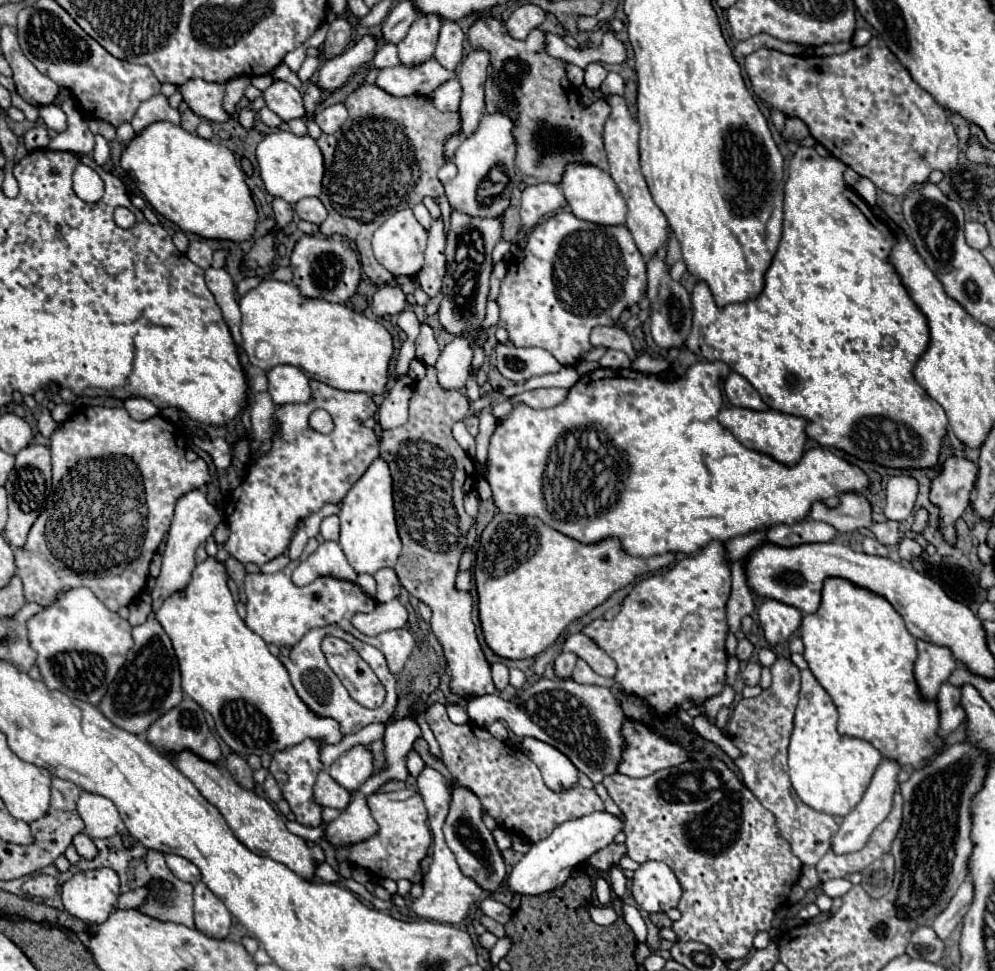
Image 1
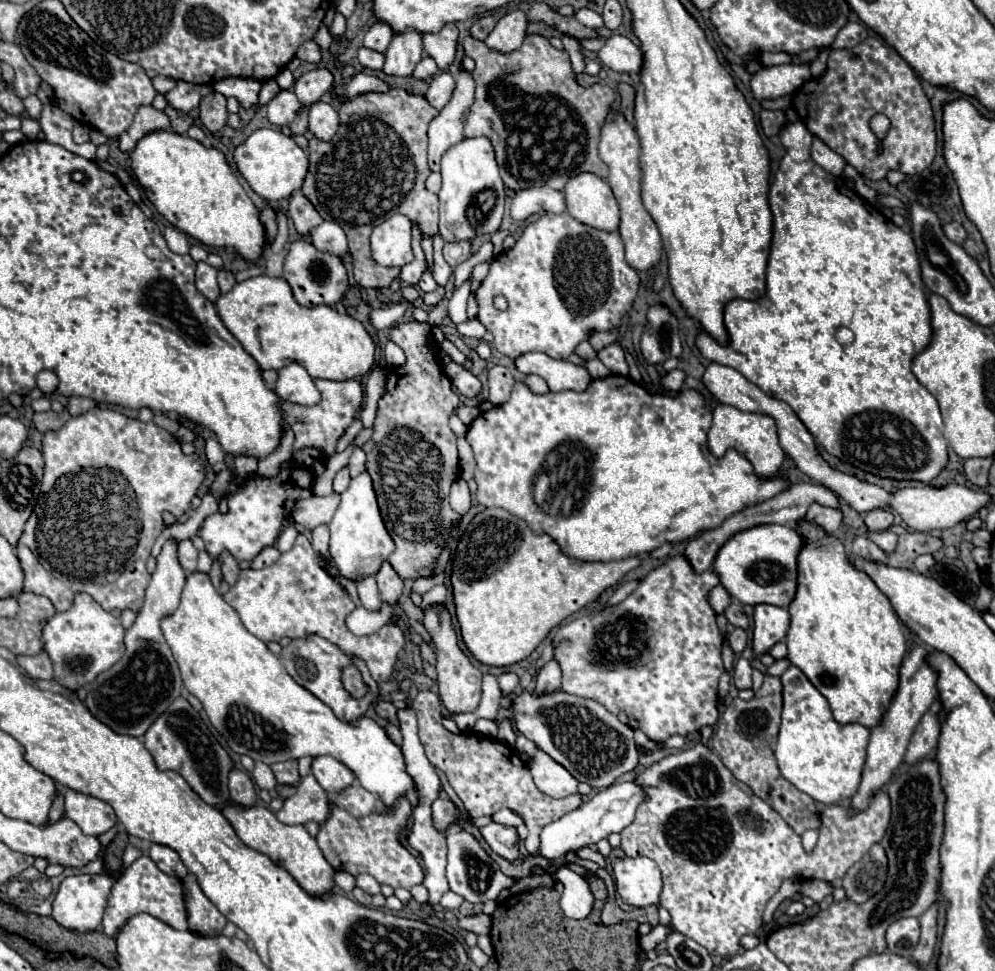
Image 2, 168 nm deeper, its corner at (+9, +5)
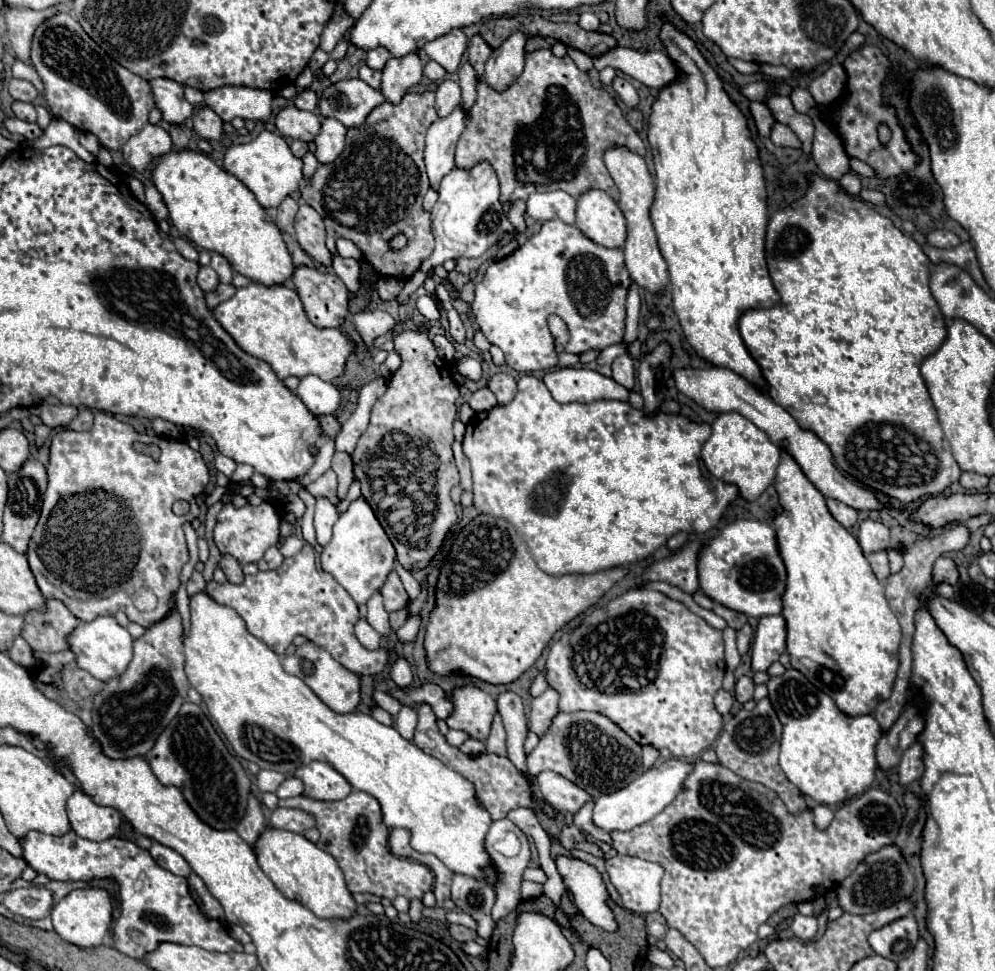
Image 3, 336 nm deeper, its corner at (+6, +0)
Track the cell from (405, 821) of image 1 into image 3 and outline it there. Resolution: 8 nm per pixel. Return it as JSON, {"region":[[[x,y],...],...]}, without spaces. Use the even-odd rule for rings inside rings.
{"region":[[[351,791],[341,801],[317,801],[303,795],[281,799],[279,807],[291,807],[301,809],[315,817],[315,827],[319,829],[321,837],[317,841],[317,847],[329,853],[337,865],[341,867],[347,887],[351,893],[377,893],[379,897],[395,899],[397,895],[403,895],[407,899],[423,899],[427,891],[431,891],[433,885],[433,873],[425,865],[415,865],[409,859],[395,857],[389,851],[387,845],[387,827],[381,819],[381,807],[375,797],[363,791]]]}

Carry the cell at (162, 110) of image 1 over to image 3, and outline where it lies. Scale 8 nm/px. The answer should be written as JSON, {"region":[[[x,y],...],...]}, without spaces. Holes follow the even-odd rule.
{"region":[[[147,123],[137,135],[133,135],[123,151],[125,161],[137,171],[143,173],[145,169],[149,169],[153,165],[155,159],[163,157],[165,153],[169,153],[173,149],[171,137],[165,129],[161,129],[159,125],[151,125]]]}

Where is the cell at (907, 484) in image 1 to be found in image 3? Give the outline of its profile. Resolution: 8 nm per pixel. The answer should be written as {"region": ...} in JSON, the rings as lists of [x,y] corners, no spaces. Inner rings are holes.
{"region":[[[865,519],[859,525],[857,541],[865,553],[875,553],[875,551],[887,551],[889,549],[889,529],[879,523]]]}

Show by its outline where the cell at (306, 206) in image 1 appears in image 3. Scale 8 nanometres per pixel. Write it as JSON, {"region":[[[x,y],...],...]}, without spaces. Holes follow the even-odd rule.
{"region":[[[301,205],[299,213],[295,217],[295,235],[299,245],[303,247],[303,251],[307,255],[311,255],[317,263],[329,267],[333,263],[333,257],[329,253],[329,249],[325,247],[325,225],[323,219],[319,217],[319,213],[309,207],[309,205]]]}

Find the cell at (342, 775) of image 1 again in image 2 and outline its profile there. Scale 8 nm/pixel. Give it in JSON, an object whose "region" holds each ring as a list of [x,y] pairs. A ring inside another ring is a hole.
{"region":[[[332,756],[314,758],[312,774],[328,794],[338,794],[354,782],[354,772]]]}

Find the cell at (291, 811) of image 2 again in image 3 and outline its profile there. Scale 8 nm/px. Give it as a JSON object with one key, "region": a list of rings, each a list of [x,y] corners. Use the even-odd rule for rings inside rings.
{"region":[[[277,807],[269,819],[269,827],[287,829],[291,833],[303,833],[305,829],[315,827],[315,819],[299,809],[281,809]]]}

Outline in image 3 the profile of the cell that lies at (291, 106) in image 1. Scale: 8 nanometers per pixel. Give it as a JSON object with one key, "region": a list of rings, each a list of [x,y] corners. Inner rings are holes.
{"region":[[[285,107],[277,119],[275,119],[277,129],[281,131],[283,137],[291,139],[303,139],[303,141],[313,141],[315,135],[319,135],[321,127],[321,117],[311,113],[311,111],[301,111],[297,107]]]}

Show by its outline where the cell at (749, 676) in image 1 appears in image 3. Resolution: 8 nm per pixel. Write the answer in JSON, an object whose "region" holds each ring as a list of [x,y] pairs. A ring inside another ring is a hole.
{"region":[[[741,677],[737,681],[737,687],[735,687],[735,699],[739,703],[747,703],[749,699],[753,699],[753,681],[749,677]]]}

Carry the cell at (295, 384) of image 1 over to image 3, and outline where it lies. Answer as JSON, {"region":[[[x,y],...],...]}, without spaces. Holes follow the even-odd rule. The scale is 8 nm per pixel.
{"region":[[[307,375],[301,379],[299,389],[297,389],[297,397],[317,417],[319,415],[337,415],[345,405],[343,395],[337,389],[337,385],[323,381],[315,375]]]}

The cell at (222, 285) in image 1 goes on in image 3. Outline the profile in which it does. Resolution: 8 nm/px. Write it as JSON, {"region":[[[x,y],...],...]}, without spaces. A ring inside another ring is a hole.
{"region":[[[199,267],[197,273],[197,285],[207,293],[207,291],[215,291],[215,287],[219,285],[219,277],[211,267]]]}

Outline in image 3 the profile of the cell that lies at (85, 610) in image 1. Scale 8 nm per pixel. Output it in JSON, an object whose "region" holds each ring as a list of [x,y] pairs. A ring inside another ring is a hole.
{"region":[[[97,617],[89,623],[81,623],[69,637],[71,651],[77,655],[81,669],[89,671],[95,679],[107,681],[115,675],[121,675],[133,657],[133,637],[125,627],[121,627],[115,617]]]}

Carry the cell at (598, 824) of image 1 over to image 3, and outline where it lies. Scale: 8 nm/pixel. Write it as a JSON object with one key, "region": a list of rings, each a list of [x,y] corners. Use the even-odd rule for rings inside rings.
{"region":[[[673,757],[647,769],[643,775],[639,775],[633,783],[629,783],[621,791],[615,791],[611,795],[601,795],[595,801],[595,807],[593,807],[595,825],[599,825],[607,833],[611,833],[613,829],[629,831],[629,829],[653,819],[659,811],[663,811],[663,807],[667,807],[675,799],[675,795],[679,795],[679,791],[683,789],[683,783],[691,771],[693,771],[693,763],[673,759]]]}

